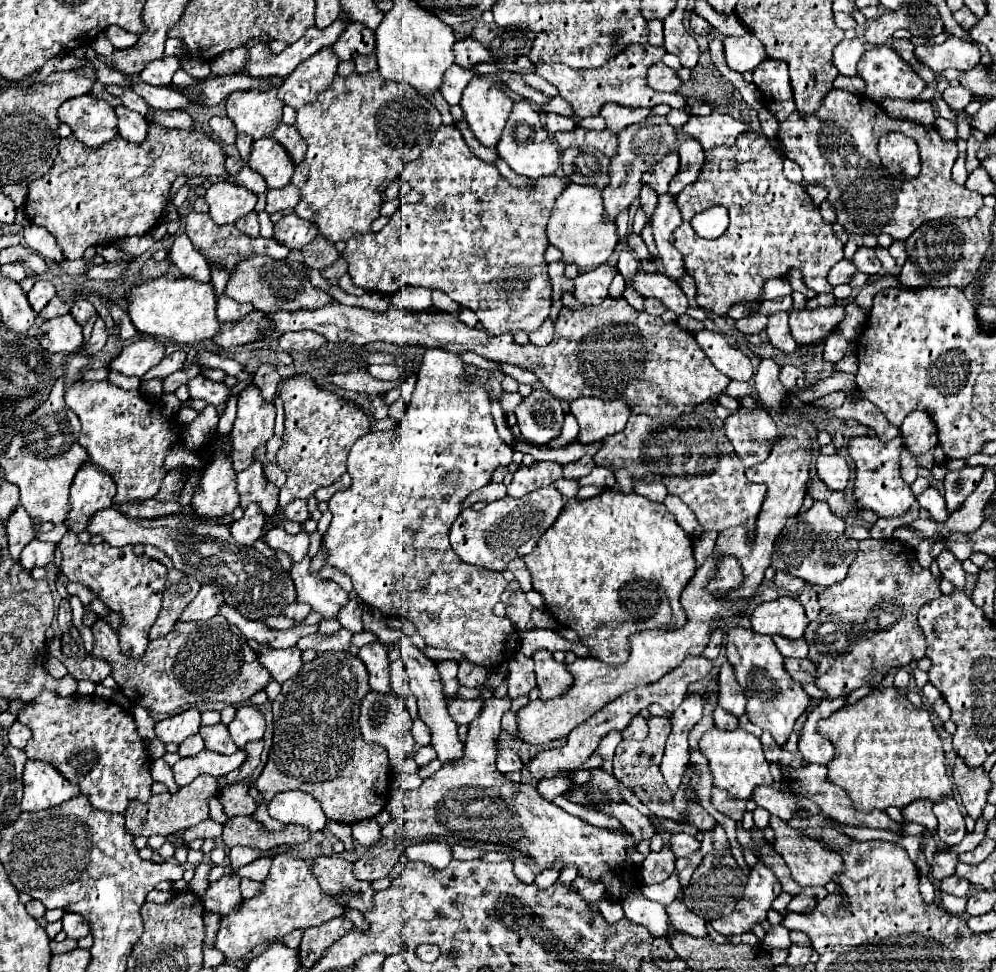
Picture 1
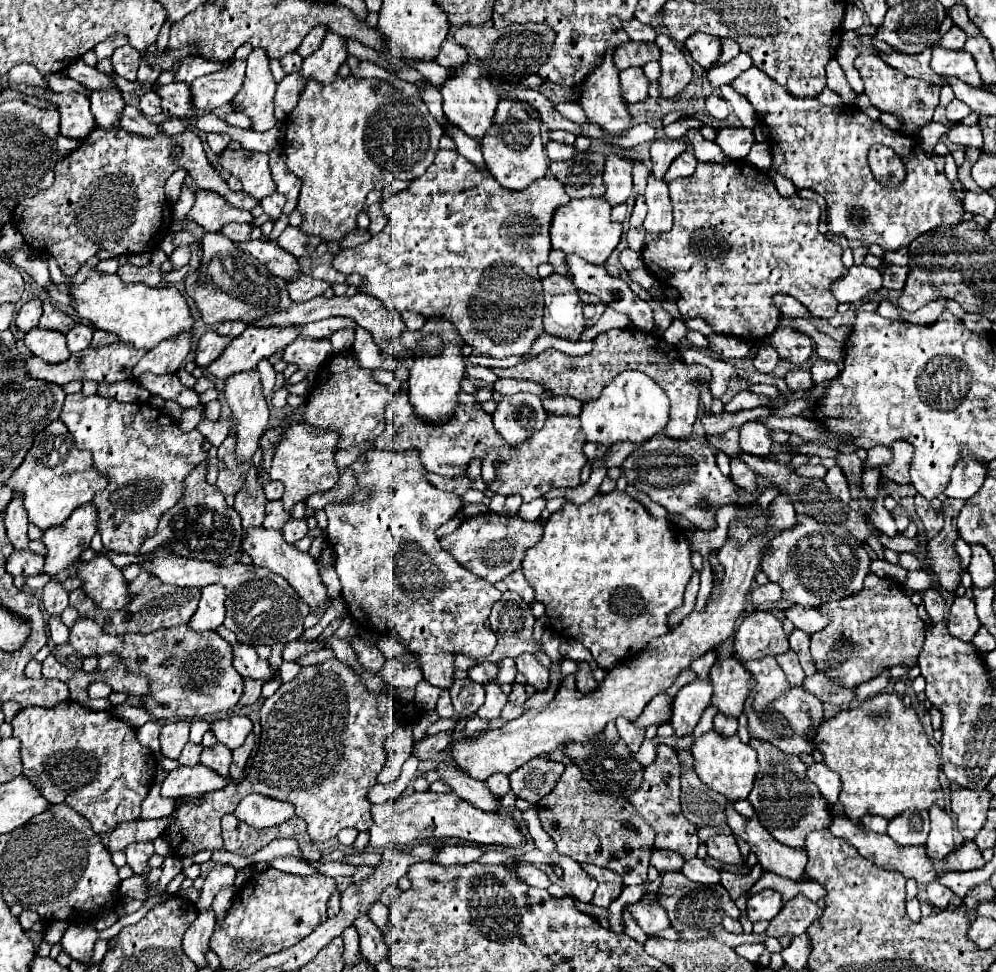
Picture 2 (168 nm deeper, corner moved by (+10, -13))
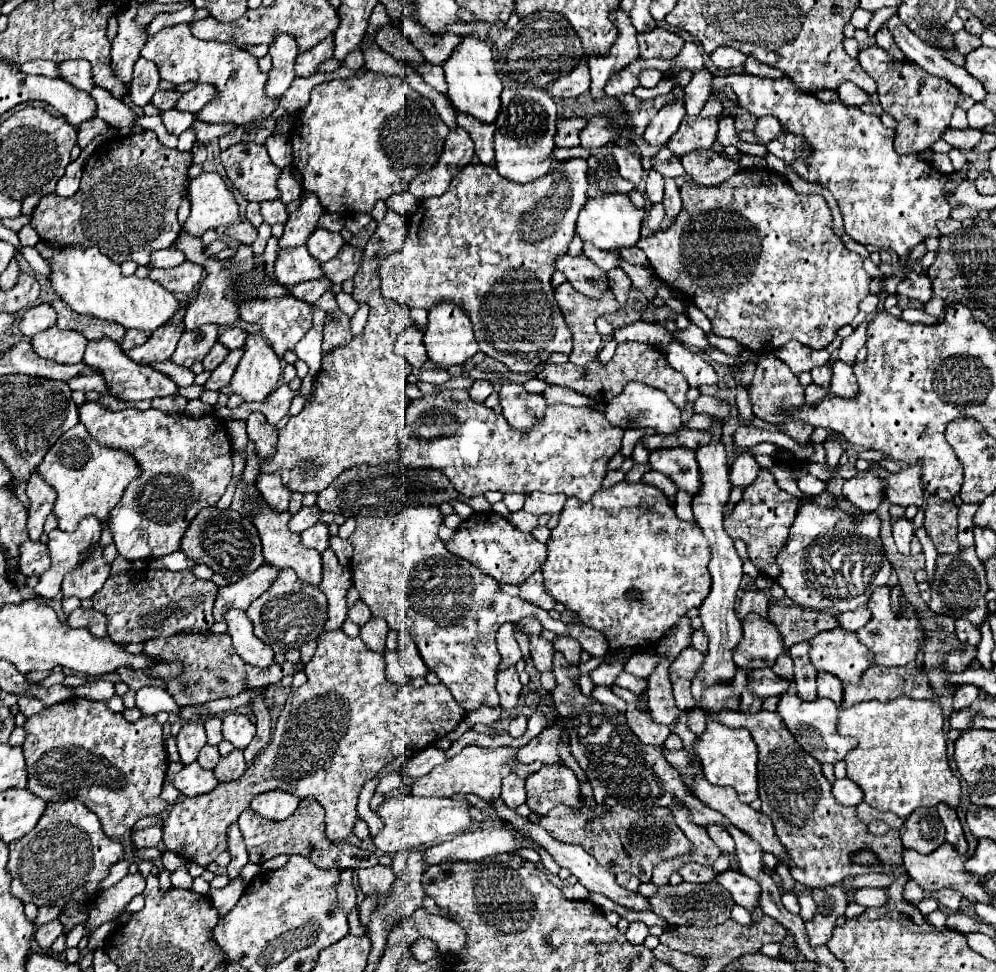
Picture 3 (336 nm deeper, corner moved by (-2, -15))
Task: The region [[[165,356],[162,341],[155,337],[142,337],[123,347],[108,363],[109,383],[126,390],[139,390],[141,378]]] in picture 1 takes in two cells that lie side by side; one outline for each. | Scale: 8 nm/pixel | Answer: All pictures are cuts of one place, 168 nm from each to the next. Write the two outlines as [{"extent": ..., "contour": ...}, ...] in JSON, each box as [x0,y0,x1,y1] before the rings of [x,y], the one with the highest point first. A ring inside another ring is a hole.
[{"extent":[108,337,165,378],"contour":[[[142,337],[139,341],[123,347],[108,363],[110,371],[122,373],[125,376],[143,378],[165,356],[162,341],[155,337]]]},{"extent":[109,371,141,390],"contour":[[[116,371],[109,372],[109,383],[116,385],[116,387],[121,387],[121,389],[126,390],[139,390],[141,387],[141,378],[135,376],[125,376],[122,373]]]}]

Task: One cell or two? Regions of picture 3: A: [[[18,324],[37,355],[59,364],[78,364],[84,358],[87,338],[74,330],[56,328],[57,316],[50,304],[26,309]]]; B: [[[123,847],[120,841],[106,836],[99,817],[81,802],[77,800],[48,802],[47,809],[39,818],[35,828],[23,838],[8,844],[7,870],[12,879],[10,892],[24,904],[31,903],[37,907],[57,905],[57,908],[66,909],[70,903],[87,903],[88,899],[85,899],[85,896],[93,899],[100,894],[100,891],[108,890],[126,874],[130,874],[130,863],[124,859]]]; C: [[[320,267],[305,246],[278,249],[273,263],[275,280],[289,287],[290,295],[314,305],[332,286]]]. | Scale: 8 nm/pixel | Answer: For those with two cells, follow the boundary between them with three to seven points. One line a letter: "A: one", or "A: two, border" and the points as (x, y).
A: two, border (55, 326), (48, 327), (29, 340)
B: two, border (123, 859), (115, 861), (109, 867), (108, 874), (100, 884), (101, 890)
C: two, border (323, 277), (300, 281), (290, 289)

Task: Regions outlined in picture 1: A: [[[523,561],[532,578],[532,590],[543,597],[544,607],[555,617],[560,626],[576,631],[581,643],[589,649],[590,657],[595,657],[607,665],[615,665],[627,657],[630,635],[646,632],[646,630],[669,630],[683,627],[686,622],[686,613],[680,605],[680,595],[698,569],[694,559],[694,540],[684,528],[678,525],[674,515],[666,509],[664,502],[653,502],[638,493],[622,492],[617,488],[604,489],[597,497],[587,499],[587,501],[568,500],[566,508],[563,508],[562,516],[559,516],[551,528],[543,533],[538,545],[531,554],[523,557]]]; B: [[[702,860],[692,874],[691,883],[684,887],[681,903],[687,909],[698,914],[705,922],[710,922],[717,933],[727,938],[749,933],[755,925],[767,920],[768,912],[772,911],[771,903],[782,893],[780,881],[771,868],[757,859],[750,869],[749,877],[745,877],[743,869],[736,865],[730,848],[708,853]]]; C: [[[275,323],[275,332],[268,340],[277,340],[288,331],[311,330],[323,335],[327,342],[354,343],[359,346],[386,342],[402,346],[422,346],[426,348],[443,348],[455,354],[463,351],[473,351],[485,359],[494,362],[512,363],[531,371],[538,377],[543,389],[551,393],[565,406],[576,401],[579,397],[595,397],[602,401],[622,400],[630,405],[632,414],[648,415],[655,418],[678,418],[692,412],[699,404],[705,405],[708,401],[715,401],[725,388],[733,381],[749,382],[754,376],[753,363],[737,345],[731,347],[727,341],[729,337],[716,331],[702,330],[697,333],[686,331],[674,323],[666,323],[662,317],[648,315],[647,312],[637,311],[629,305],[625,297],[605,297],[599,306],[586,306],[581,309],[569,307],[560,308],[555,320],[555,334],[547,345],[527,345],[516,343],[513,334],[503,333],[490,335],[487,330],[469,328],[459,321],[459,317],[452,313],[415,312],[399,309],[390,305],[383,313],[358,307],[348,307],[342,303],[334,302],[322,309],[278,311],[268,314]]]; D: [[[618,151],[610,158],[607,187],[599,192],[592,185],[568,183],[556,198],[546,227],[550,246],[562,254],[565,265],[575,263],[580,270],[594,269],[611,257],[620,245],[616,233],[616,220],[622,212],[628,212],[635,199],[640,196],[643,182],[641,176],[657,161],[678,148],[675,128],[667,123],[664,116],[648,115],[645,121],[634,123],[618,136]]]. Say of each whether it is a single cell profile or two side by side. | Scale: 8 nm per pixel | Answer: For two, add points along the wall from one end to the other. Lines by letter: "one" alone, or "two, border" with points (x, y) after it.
A: one
B: two, border (748, 877), (742, 894), (735, 902), (731, 911), (709, 921)
C: two, border (696, 333), (697, 344), (708, 356), (710, 362), (731, 380)
D: two, border (602, 192), (603, 221), (605, 223), (614, 223)

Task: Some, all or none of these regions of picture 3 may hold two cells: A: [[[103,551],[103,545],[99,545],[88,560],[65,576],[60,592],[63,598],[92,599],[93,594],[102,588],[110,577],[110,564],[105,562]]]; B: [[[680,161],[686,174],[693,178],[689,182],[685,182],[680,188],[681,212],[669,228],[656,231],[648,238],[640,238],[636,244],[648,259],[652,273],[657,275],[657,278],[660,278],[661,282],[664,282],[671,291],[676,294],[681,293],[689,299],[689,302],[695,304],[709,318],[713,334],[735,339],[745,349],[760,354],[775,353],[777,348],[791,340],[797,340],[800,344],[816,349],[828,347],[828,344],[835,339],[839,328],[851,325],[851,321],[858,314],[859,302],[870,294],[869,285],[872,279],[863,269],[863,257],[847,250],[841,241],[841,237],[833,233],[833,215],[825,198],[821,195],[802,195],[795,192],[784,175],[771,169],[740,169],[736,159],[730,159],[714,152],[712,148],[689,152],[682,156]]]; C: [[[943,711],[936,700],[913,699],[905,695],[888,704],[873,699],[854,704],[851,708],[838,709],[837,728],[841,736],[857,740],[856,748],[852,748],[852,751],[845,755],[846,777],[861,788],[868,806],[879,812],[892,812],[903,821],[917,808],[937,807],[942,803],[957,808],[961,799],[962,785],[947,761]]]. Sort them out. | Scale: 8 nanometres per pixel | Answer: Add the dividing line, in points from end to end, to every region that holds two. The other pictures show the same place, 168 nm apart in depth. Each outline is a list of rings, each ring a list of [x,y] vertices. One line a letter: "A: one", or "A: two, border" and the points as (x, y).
A: one
B: two, border (739, 168), (723, 182), (715, 185), (703, 185), (692, 179)
C: one

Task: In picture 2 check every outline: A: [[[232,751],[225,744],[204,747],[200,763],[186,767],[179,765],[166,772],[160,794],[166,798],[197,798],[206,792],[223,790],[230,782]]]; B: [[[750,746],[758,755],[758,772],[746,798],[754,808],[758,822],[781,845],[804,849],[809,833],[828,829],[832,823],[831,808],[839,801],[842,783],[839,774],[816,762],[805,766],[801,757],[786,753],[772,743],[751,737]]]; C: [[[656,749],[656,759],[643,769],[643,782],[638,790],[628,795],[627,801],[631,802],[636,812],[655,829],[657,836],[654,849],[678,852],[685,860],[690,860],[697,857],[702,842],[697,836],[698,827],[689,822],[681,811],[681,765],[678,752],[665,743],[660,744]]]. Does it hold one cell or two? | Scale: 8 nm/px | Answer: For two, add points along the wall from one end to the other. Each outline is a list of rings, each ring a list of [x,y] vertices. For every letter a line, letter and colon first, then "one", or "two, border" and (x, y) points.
A: two, border (199, 763), (203, 763), (219, 775), (229, 779)
B: two, border (808, 767), (808, 779), (817, 787), (820, 795), (831, 807)
C: one

